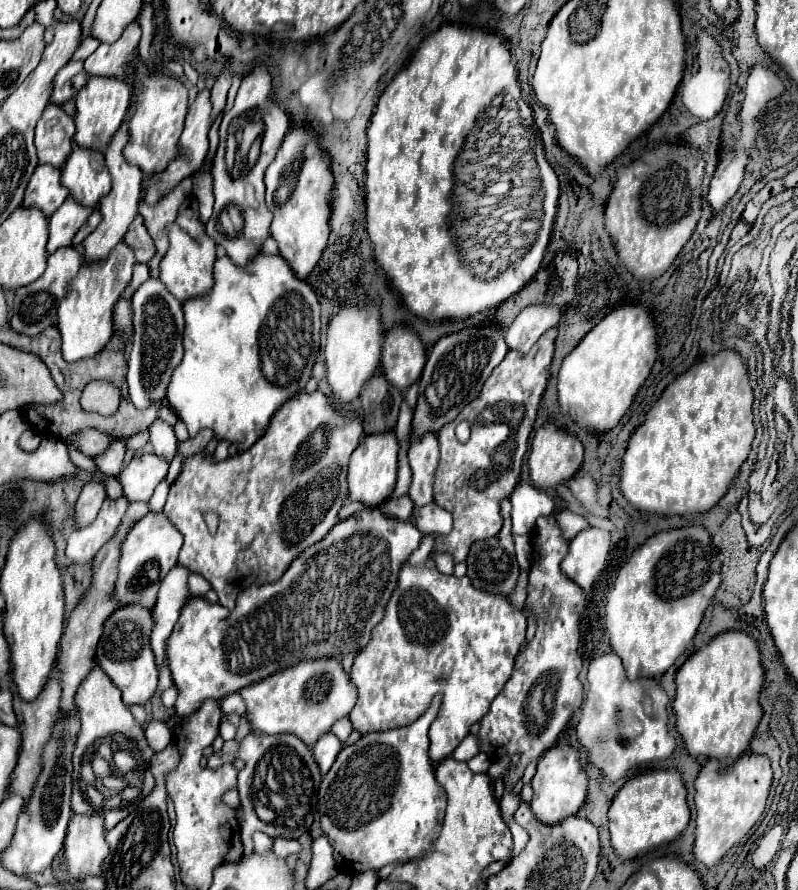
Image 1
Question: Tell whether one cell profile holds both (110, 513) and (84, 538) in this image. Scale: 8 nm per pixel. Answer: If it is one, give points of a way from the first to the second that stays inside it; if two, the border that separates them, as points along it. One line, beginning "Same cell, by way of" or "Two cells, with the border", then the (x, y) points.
Same cell, by way of (107, 530)

